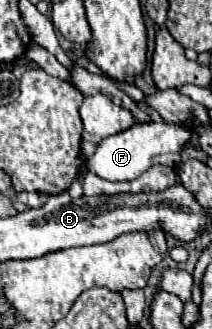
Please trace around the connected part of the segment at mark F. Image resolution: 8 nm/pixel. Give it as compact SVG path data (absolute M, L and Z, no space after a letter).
M135 123L127 131L111 135L97 145L95 155L87 161L91 173L99 175L107 181L133 181L141 173L145 173L151 165L161 164L176 168L181 163L181 151L189 143L193 135L193 127L189 123Z

